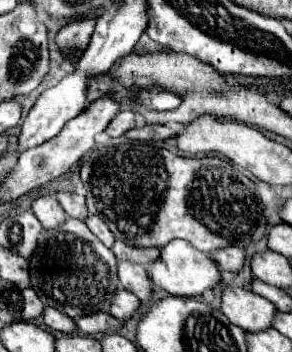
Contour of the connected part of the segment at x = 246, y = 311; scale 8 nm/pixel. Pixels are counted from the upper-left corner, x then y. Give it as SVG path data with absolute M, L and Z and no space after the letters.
M224 287L220 311L244 331L264 331L270 327L276 307L268 299L242 287Z

